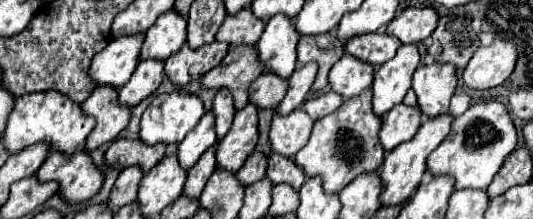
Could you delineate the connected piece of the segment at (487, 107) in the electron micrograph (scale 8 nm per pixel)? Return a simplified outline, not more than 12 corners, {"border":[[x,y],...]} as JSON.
{"border":[[505,106],[453,118],[427,158],[455,190],[485,190],[515,146]]}

